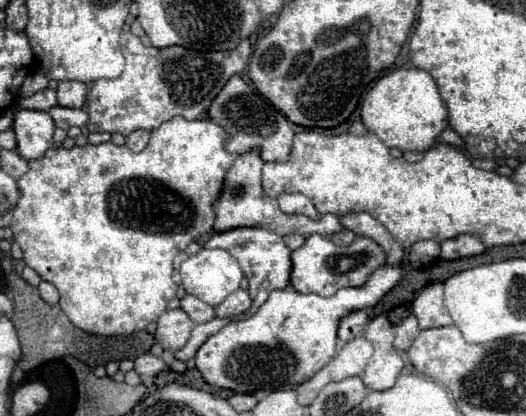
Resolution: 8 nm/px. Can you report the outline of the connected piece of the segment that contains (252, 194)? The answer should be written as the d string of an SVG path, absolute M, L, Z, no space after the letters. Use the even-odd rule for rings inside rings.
M249 151L249 153L239 155L235 159L235 163L231 165L231 169L225 175L223 189L221 189L219 197L213 201L213 211L215 211L213 231L215 233L231 231L231 229L237 229L237 227L261 227L261 229L275 231L277 235L299 233L303 237L309 237L311 233L331 235L331 233L343 229L335 215L321 215L319 221L311 221L305 215L287 215L287 213L283 213L277 207L277 201L263 193L261 169L263 169L263 161L259 157L259 151Z

